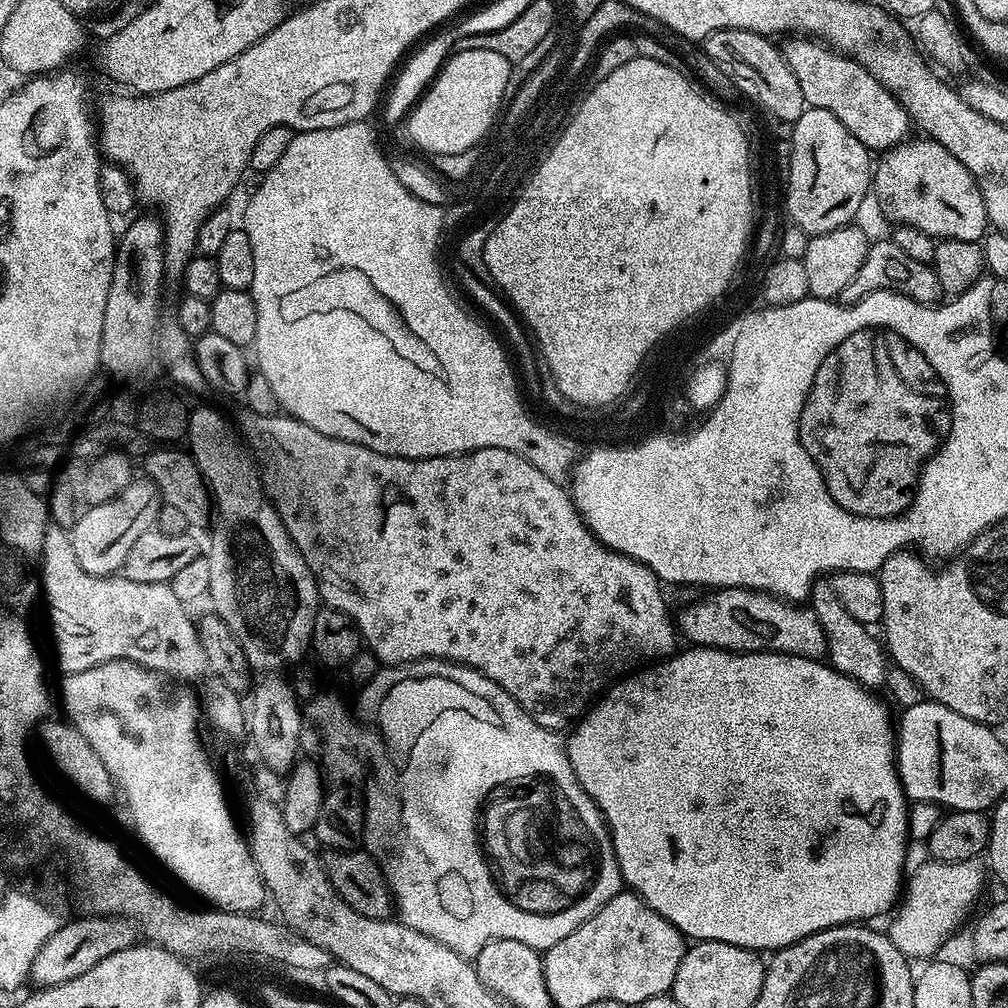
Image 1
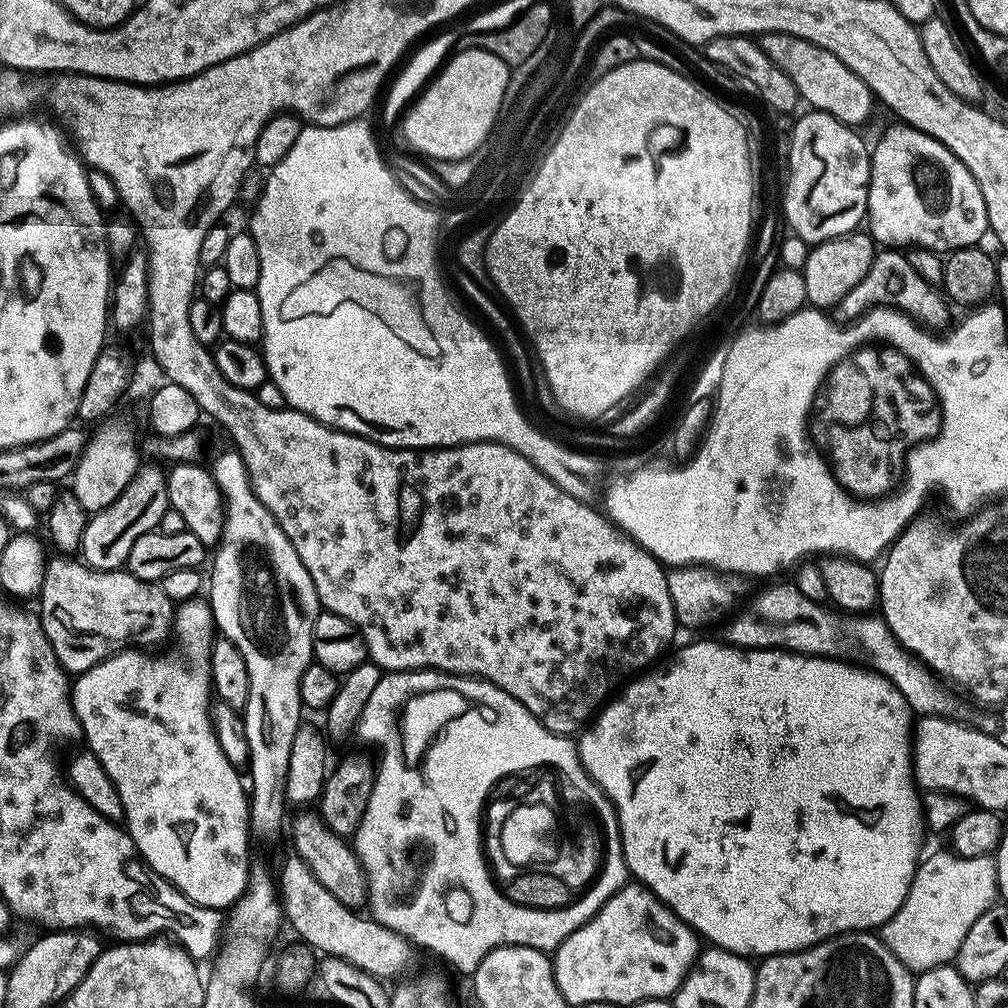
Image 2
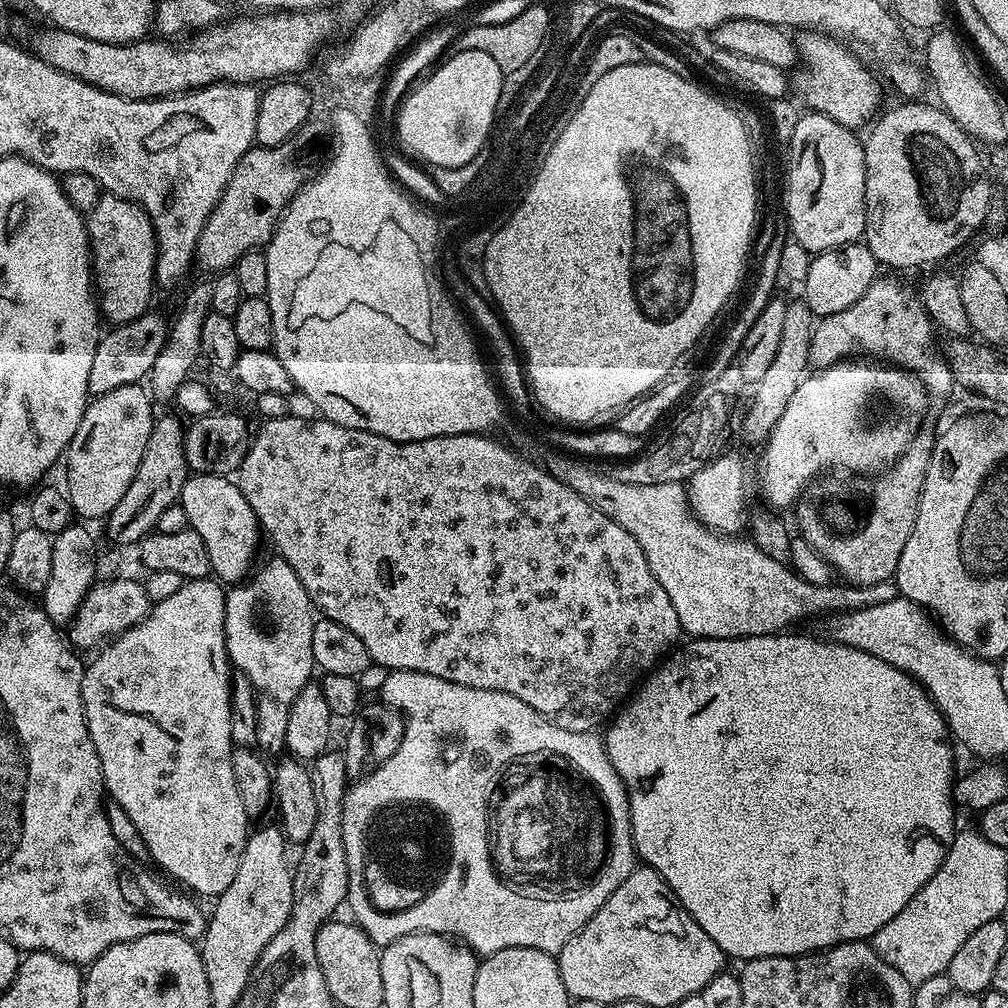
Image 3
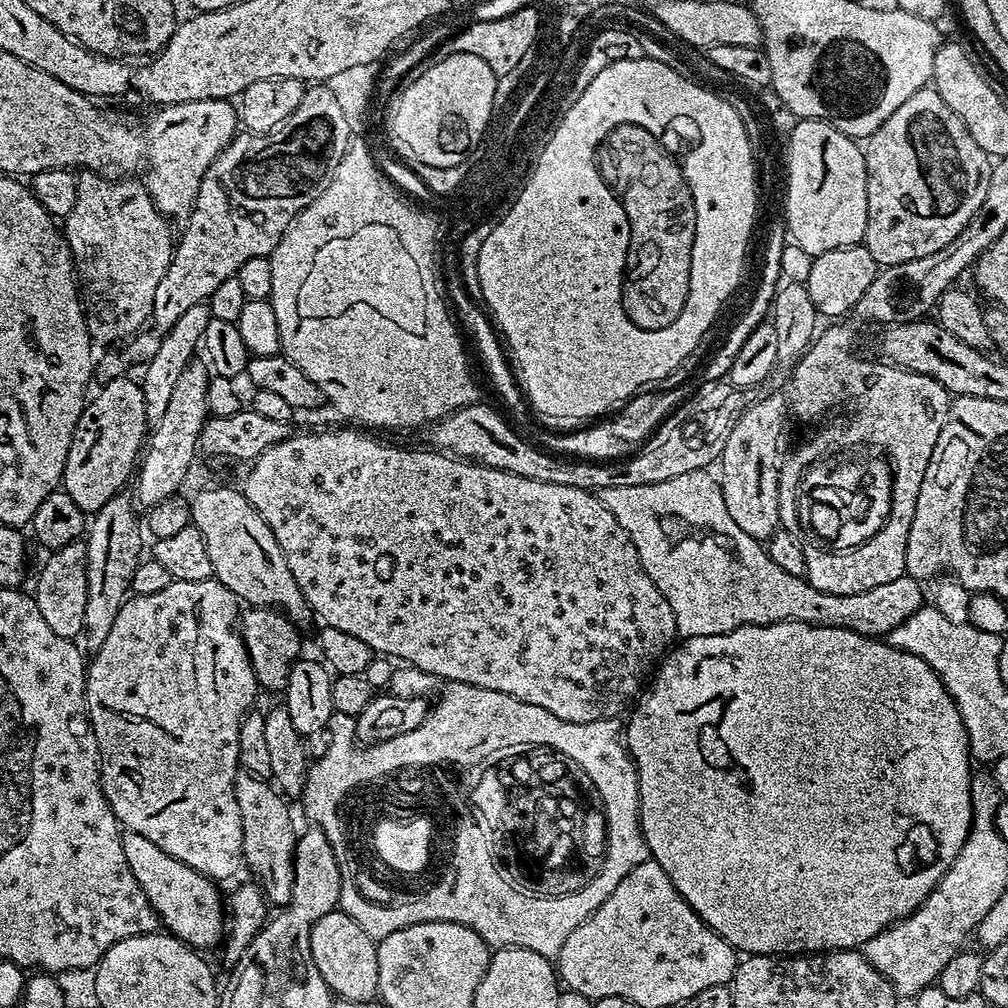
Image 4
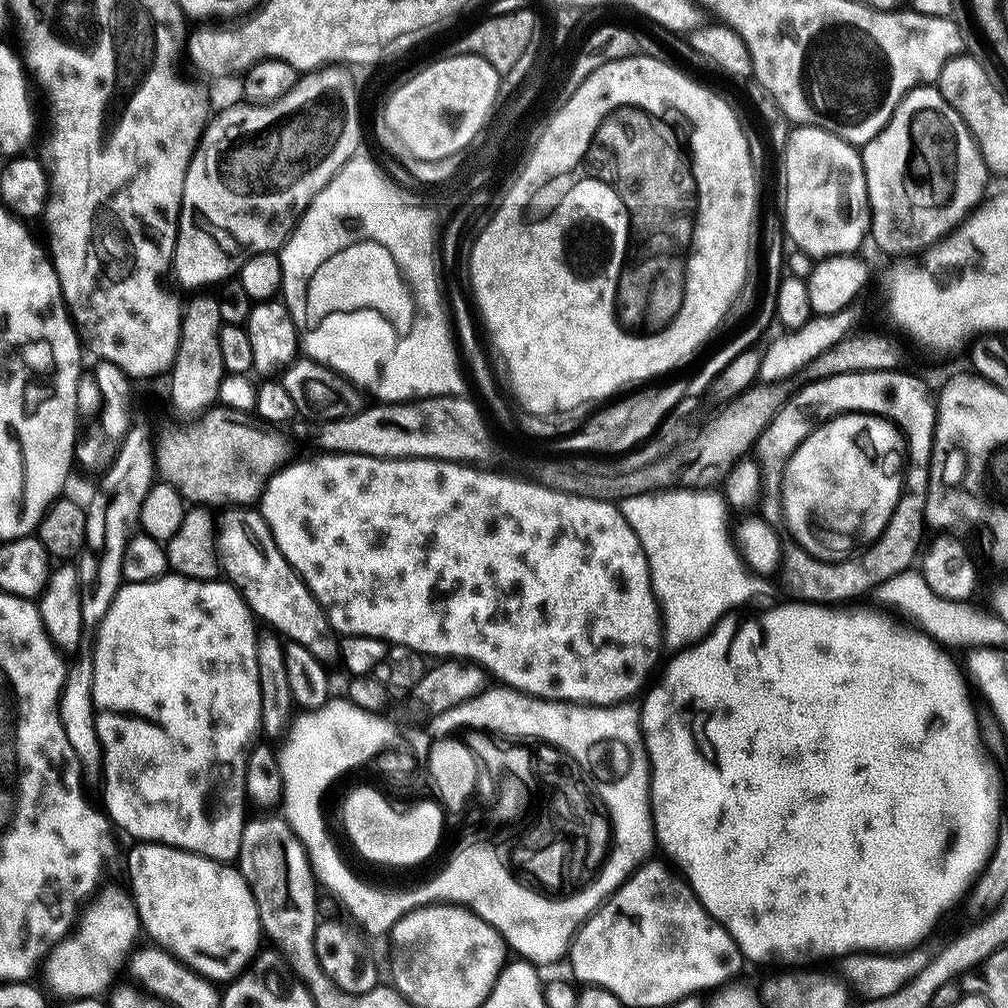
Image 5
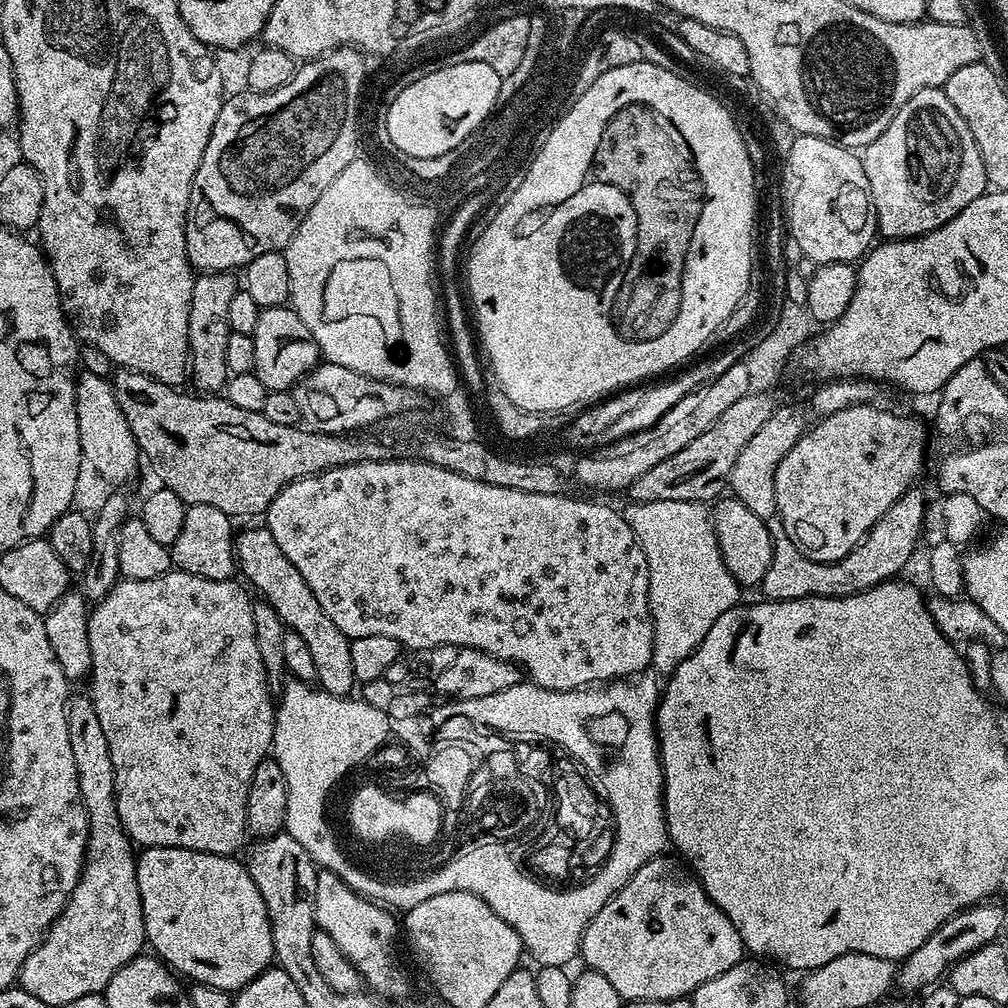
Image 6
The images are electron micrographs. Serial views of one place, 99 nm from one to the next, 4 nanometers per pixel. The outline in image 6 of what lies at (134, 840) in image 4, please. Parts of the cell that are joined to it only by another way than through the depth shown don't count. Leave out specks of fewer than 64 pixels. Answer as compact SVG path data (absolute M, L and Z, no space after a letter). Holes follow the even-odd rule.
M144 848L136 857L136 873L147 947L173 973L189 976L189 981L204 984L207 988L220 988L235 994L273 963L272 931L266 902L262 902L262 894L258 894L258 886L254 886L254 878L250 878L241 861L239 864L232 856L185 848Z

